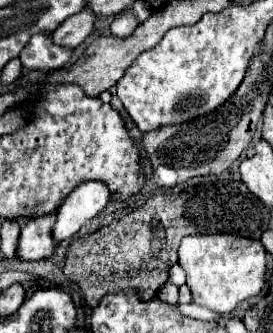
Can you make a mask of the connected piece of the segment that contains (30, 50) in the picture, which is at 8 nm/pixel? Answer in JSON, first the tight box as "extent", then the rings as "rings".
{"extent":[20,33,72,69],"rings":[[[38,33],[20,53],[20,61],[28,69],[60,69],[72,57],[72,49],[56,47],[50,35]]]}

